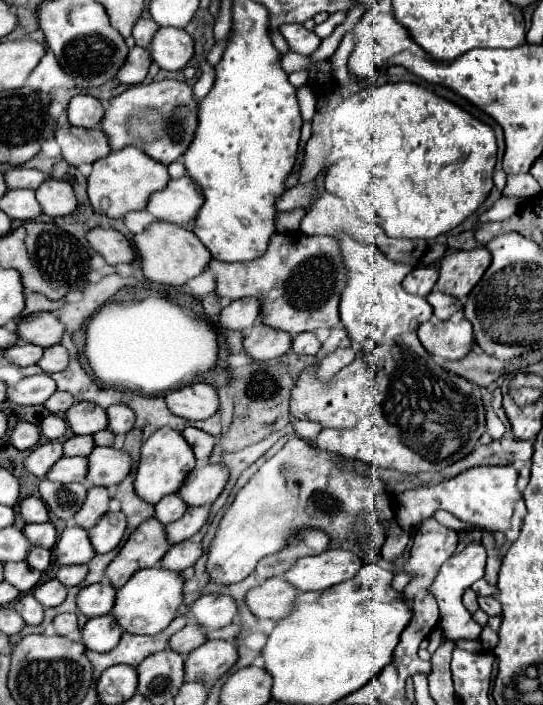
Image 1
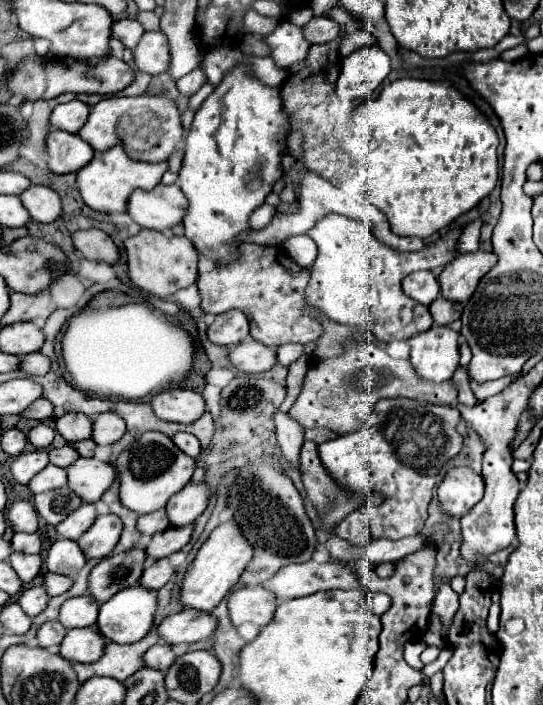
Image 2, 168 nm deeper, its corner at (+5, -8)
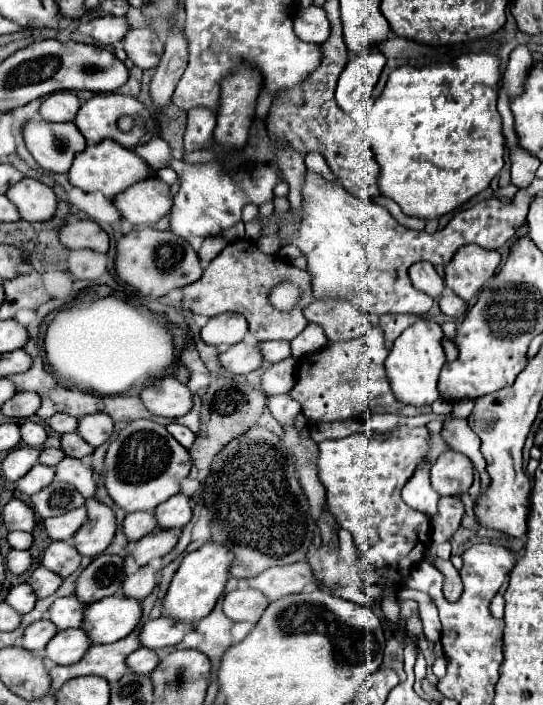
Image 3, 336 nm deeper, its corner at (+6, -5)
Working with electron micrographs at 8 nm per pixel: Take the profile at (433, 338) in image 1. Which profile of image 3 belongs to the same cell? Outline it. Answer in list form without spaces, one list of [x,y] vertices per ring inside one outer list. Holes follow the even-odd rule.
[[[419,319],[411,327],[407,327],[393,343],[393,349],[385,361],[387,377],[397,401],[413,407],[433,405],[439,397],[437,393],[437,377],[441,367],[445,365],[445,353],[441,347],[441,325],[431,319]]]

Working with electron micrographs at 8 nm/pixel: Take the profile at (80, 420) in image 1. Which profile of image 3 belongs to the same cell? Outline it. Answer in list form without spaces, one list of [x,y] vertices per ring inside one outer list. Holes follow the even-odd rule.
[[[55,413],[53,417],[47,419],[47,425],[59,433],[59,435],[65,435],[65,433],[73,433],[77,429],[77,419],[71,417],[71,415],[65,415],[65,413]]]

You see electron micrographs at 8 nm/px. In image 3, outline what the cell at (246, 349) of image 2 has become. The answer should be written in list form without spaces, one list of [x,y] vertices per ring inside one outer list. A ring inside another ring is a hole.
[[[237,343],[237,345],[231,345],[225,353],[219,355],[219,363],[229,371],[229,373],[235,373],[235,375],[247,375],[255,369],[261,367],[263,363],[263,357],[261,357],[261,351],[257,345],[247,345],[247,343]]]

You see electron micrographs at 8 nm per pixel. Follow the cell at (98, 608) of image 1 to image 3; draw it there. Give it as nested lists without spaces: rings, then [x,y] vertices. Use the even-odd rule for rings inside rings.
[[[75,595],[61,597],[61,599],[55,599],[53,605],[49,607],[49,619],[55,623],[57,629],[71,629],[81,625],[83,611],[85,611],[85,605]]]

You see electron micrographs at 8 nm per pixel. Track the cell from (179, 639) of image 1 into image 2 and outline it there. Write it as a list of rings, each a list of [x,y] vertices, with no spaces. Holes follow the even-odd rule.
[[[156,644],[144,654],[144,664],[166,672],[170,668],[170,664],[174,662],[174,658],[176,658],[176,652],[174,652],[172,644]]]

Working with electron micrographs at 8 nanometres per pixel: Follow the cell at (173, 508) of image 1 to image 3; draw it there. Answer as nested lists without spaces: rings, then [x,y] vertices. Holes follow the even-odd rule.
[[[147,511],[129,513],[123,521],[123,533],[125,533],[127,541],[139,541],[147,533],[151,533],[155,527],[157,527],[155,517],[153,517],[153,513],[147,513]]]

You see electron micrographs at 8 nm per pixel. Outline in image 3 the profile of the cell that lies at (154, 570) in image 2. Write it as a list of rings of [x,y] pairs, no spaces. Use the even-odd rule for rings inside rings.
[[[145,565],[141,567],[137,573],[125,577],[125,583],[123,583],[123,595],[125,597],[131,597],[131,599],[145,599],[147,595],[151,595],[151,591],[155,589],[155,569]]]

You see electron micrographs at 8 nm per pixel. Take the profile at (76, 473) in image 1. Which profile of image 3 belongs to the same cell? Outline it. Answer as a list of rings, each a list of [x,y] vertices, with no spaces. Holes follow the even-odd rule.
[[[33,465],[31,471],[27,475],[23,475],[19,481],[17,481],[17,489],[25,495],[33,495],[41,489],[45,489],[55,477],[55,469],[53,467],[47,467],[47,465]]]

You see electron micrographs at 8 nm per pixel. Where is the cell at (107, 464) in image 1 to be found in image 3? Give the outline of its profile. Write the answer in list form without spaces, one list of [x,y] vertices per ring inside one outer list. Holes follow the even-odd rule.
[[[65,457],[63,461],[57,463],[55,467],[55,477],[59,481],[65,481],[65,483],[71,483],[79,489],[79,493],[89,499],[95,495],[95,477],[93,477],[93,469],[91,467],[85,467],[79,459],[73,459],[73,457]]]

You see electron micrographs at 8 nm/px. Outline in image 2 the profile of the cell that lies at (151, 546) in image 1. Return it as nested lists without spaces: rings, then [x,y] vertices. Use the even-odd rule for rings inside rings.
[[[132,548],[128,552],[100,560],[98,566],[90,572],[88,586],[90,594],[102,604],[112,598],[122,588],[138,584],[146,562],[146,550]]]

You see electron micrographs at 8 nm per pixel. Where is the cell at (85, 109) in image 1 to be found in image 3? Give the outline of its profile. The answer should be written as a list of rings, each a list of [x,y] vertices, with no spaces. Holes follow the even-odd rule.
[[[57,91],[43,99],[41,103],[41,117],[45,121],[73,121],[79,109],[79,99],[73,91]]]

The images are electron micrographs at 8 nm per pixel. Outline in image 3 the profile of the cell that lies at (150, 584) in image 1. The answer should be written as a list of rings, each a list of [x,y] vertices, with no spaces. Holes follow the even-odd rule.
[[[123,595],[105,597],[87,605],[81,629],[95,645],[127,637],[141,619],[141,603]]]

